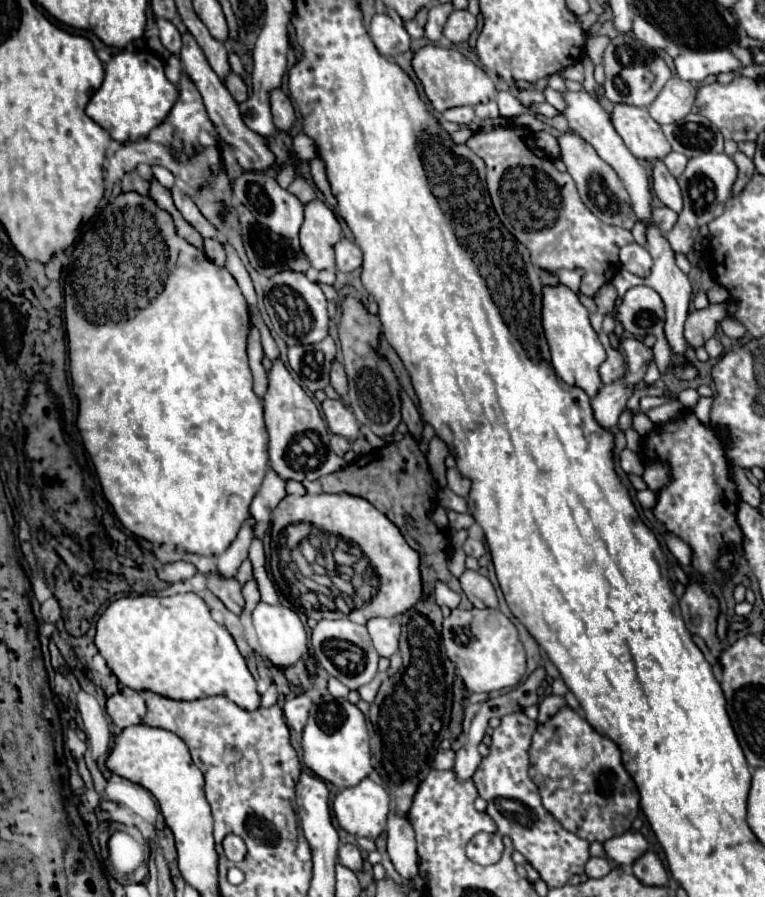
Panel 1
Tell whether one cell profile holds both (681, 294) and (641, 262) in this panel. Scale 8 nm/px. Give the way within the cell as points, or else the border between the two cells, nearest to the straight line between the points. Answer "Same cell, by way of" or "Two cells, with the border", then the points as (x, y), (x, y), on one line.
Two cells, with the border (619, 268), (628, 270), (628, 273), (636, 274), (640, 277), (647, 277), (653, 267), (653, 257), (646, 246)

